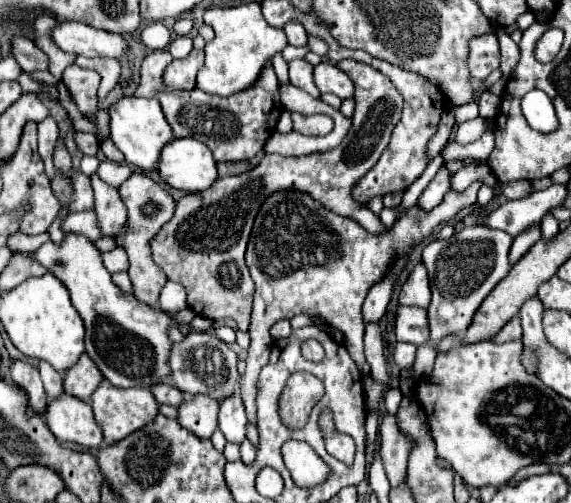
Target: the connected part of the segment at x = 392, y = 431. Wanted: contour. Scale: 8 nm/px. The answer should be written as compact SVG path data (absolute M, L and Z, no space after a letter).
M386 415L380 425L380 457L392 487L398 487L406 479L406 461L410 447L410 439L400 435L396 427L396 417Z

